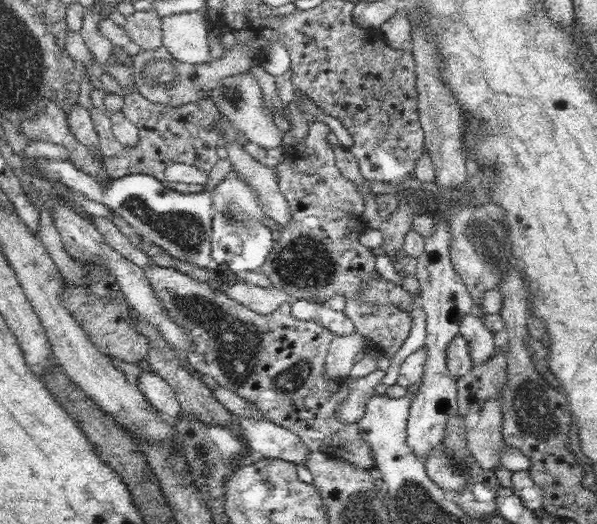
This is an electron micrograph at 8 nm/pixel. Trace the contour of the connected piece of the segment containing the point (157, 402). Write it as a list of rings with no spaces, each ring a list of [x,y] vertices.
[[[142,371],[136,383],[140,392],[158,413],[169,420],[175,420],[179,416],[181,408],[174,388],[156,371]]]

